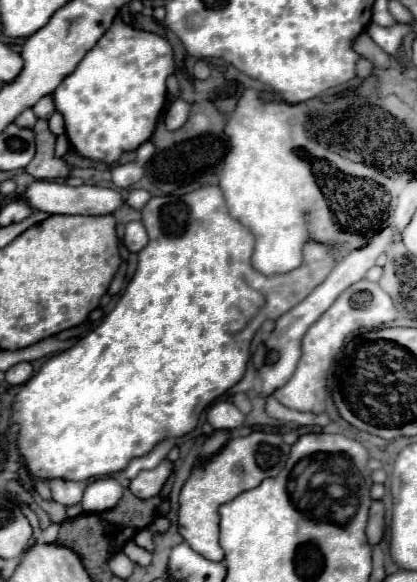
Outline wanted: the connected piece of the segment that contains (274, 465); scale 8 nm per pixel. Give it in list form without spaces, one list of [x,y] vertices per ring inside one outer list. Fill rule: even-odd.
[[[255,431],[247,437],[229,439],[217,453],[213,453],[203,461],[197,461],[179,493],[177,525],[185,543],[203,557],[211,561],[221,561],[223,549],[219,545],[217,509],[223,503],[235,499],[239,493],[253,489],[255,485],[259,485],[259,481],[275,477],[275,473],[279,473],[279,469],[283,467],[283,461],[287,461],[287,449],[289,445],[281,441],[281,435]]]

